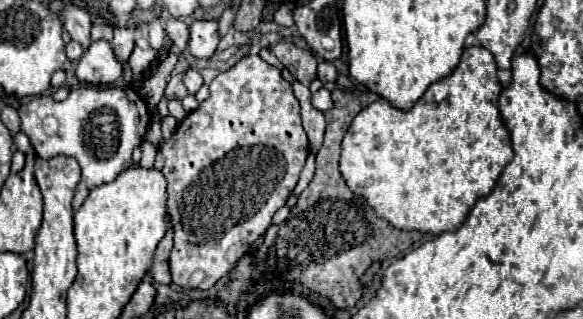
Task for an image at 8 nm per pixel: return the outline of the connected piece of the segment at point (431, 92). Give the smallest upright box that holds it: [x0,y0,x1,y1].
[339,47,513,235]

